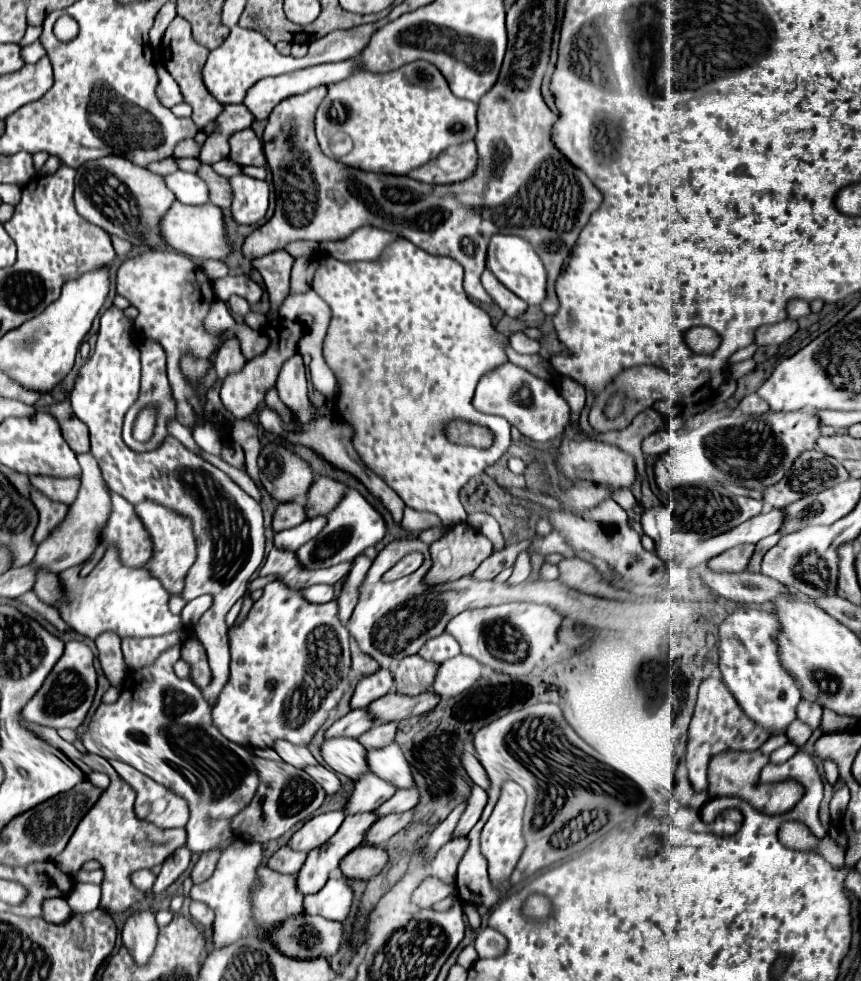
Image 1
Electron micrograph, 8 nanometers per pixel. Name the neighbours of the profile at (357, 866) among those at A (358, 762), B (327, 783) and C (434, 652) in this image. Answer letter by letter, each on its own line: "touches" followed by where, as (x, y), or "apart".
A: apart
B: apart
C: apart

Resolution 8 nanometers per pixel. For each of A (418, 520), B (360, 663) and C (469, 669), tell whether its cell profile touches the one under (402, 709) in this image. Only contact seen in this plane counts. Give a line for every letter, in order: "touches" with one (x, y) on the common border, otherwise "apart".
A: apart
B: apart
C: touches (436, 693)

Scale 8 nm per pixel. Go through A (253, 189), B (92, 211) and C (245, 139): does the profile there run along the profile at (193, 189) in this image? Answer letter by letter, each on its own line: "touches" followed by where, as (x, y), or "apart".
A: apart
B: touches (169, 187)
C: apart

